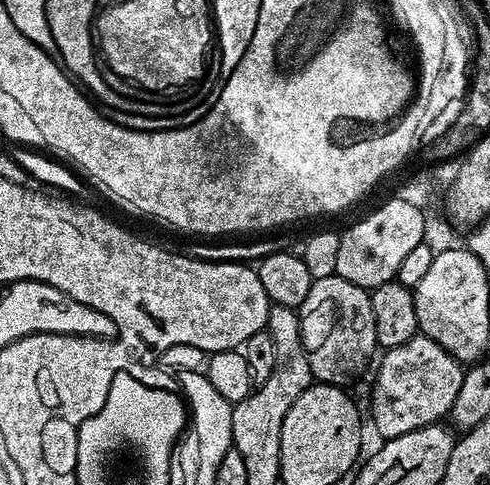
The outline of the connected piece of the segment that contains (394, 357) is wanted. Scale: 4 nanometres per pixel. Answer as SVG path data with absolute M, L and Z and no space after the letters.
M420 333L413 335L411 341L403 341L403 345L388 348L384 354L377 367L377 380L373 383L373 427L381 434L380 438L394 439L403 433L430 427L431 424L444 420L450 414L452 403L463 384L465 371L462 363L451 357L451 353L443 349L443 345Z

